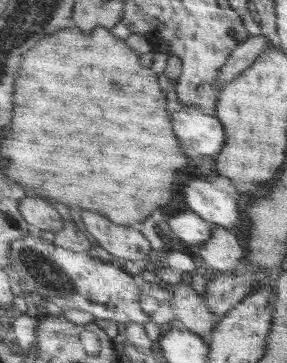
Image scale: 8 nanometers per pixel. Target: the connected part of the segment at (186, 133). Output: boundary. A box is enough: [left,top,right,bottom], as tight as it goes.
[173,108,225,156]

